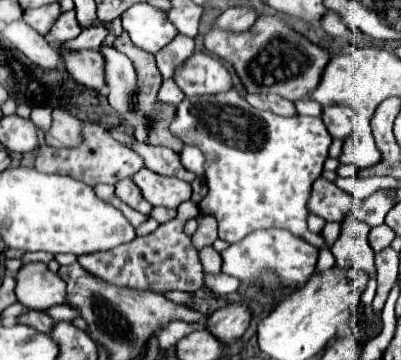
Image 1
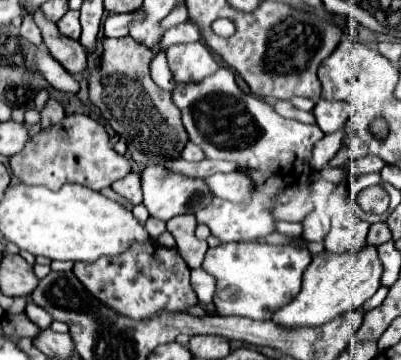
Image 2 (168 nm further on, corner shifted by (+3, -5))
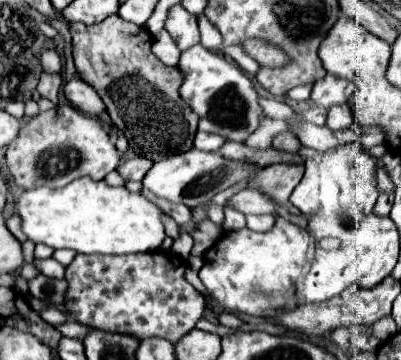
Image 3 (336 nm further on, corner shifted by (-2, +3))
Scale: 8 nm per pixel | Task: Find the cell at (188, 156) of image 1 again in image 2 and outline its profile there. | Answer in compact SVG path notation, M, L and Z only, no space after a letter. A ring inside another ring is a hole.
M189 142L189 144L185 146L185 150L183 150L181 158L185 158L185 160L193 162L193 160L201 160L201 158L205 158L205 154L203 154L203 150L201 150L201 148L197 148L197 144Z

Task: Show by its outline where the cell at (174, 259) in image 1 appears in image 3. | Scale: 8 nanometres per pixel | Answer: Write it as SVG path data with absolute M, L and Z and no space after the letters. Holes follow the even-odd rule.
M170 250L124 254L124 256L122 254L110 254L110 256L76 254L72 264L66 268L66 278L70 284L66 292L66 308L70 310L72 318L92 328L124 332L136 338L160 336L170 342L178 342L204 316L204 306L206 306L204 296L184 278L186 268L188 268L186 262L176 254L172 254Z

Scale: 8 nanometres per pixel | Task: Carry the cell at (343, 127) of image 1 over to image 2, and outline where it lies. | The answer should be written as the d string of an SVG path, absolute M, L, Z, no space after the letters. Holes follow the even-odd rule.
M319 98L319 102L313 108L313 116L317 118L319 128L325 134L331 134L331 132L343 128L345 120L347 120L347 114L343 112L343 102L341 100L325 100L325 98Z

